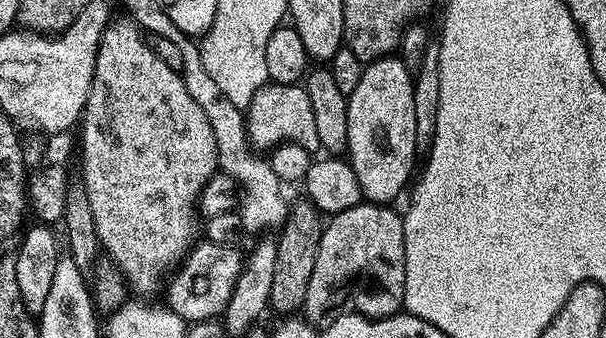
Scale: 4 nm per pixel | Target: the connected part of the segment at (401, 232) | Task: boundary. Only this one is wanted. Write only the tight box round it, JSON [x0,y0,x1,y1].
[301,202,405,318]

